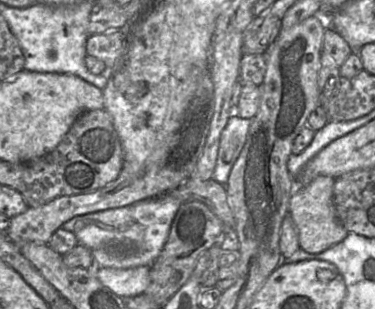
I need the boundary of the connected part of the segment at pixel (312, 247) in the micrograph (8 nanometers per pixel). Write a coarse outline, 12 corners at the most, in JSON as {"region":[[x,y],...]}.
{"region":[[319,176],[289,204],[300,248],[319,254],[343,241],[335,180]]}

